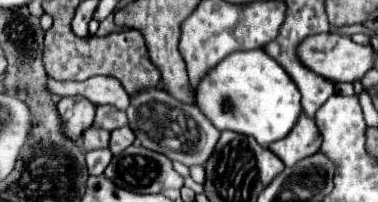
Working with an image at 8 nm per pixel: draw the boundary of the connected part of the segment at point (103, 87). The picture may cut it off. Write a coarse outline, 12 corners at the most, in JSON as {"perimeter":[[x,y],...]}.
{"perimeter":[[114,77],[82,83],[48,79],[60,97],[82,95],[94,105],[122,111],[130,95]]}

